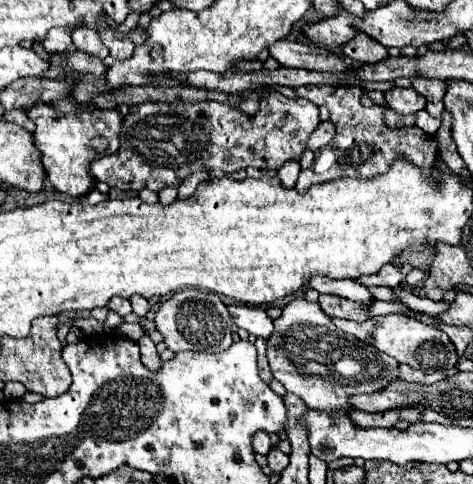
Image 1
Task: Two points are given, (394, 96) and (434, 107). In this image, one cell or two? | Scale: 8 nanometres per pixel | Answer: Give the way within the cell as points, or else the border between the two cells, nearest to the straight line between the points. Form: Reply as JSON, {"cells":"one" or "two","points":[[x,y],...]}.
{"cells":"two","points":[[413,86],[427,100],[425,110]]}

